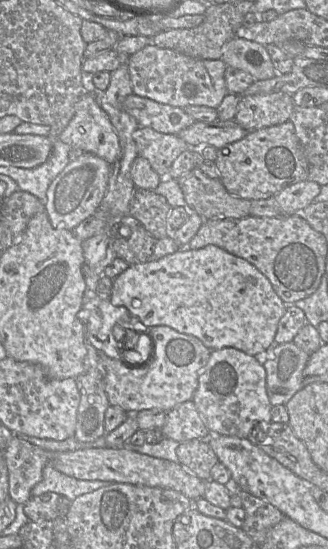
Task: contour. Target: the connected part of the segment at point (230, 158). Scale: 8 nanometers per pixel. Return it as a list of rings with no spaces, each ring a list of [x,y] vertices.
[[[289,120],[249,131],[240,140],[218,149],[214,162],[225,189],[233,196],[248,200],[274,197],[285,187],[308,178],[307,159]]]

